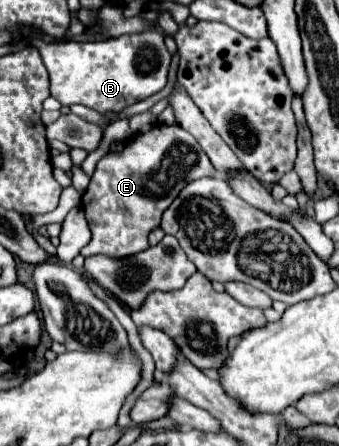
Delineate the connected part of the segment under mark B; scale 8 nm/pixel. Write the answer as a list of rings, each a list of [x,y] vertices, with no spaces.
[[[154,27],[106,39],[46,43],[44,39],[34,37],[30,43],[40,49],[50,73],[50,95],[62,105],[82,103],[102,115],[106,111],[118,113],[124,107],[162,91],[168,81],[170,53],[164,45],[164,33]]]

